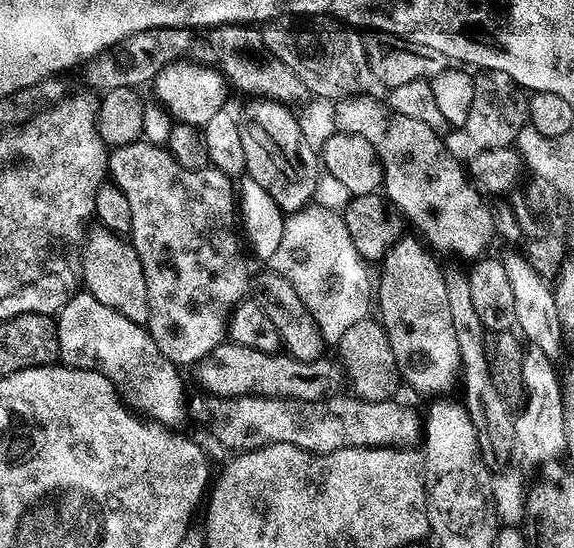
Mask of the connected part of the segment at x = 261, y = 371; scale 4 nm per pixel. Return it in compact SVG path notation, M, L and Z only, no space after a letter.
M227 340L199 360L196 371L198 370L201 389L215 398L243 398L253 395L259 398L295 398L314 402L318 398L327 397L335 389L334 381L338 374L340 378L340 370L335 363L334 366L329 360L301 362L280 352L260 352L256 348Z

